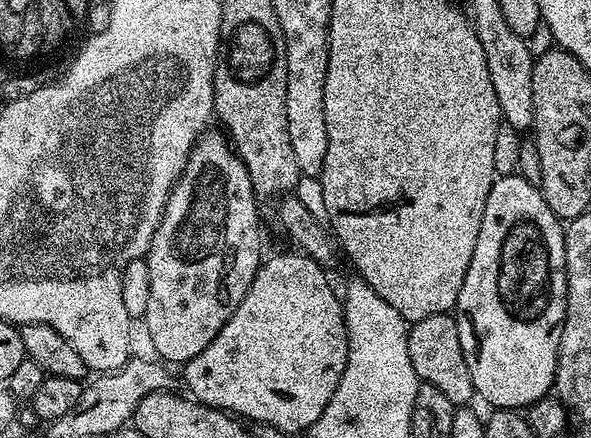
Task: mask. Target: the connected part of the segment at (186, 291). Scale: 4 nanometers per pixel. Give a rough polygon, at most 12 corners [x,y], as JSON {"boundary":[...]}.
{"boundary":[[202,133],[144,257],[143,325],[189,362],[263,261],[259,199]]}

